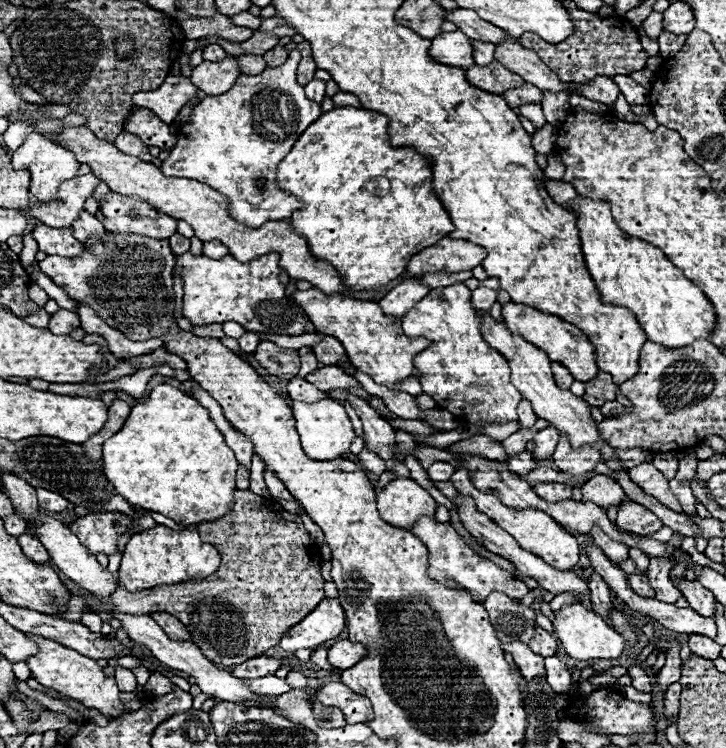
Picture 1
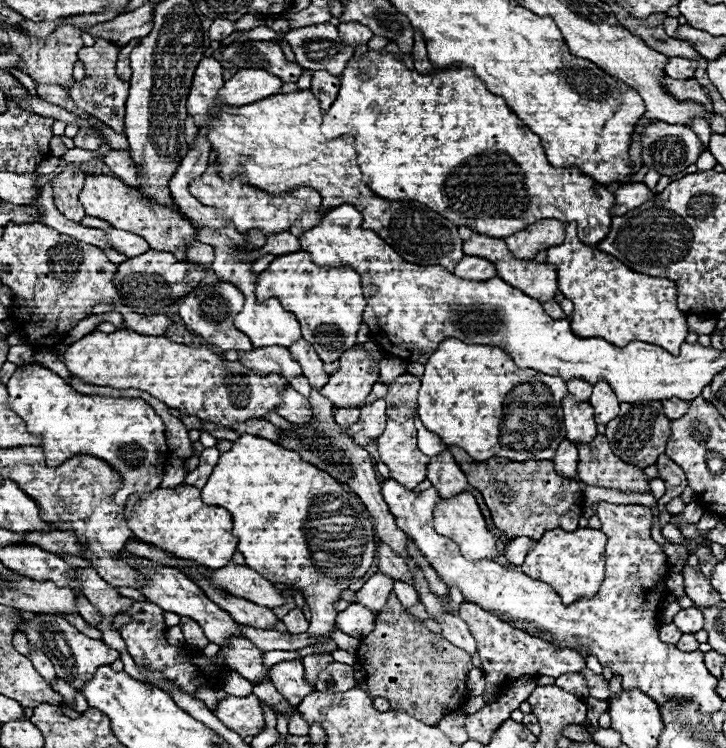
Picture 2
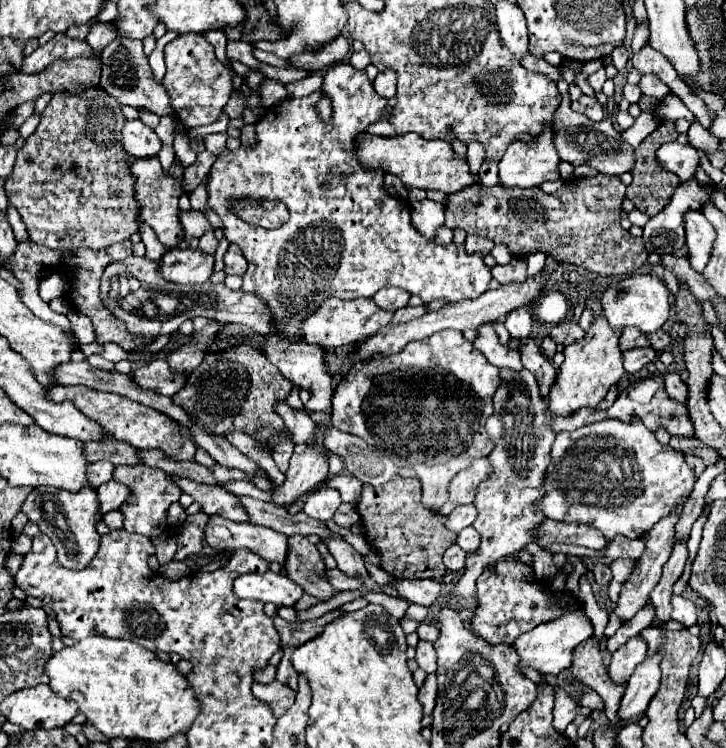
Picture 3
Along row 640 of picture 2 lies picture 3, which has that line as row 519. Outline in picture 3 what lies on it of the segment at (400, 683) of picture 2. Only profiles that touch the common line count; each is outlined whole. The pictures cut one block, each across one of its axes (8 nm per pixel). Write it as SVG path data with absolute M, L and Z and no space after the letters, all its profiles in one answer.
M394 476L380 488L364 486L356 510L362 518L368 544L378 550L382 558L382 570L404 580L440 580L446 574L442 554L456 542L456 534L446 528L446 516L422 506L420 494L422 490L418 480Z

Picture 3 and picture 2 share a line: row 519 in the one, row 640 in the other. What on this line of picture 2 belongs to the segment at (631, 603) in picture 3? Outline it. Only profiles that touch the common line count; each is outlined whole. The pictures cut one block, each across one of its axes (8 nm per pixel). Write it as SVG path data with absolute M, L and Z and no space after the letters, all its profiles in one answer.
M664 624L664 626L660 628L660 638L662 638L664 642L676 644L676 642L680 640L680 636L682 636L682 632L680 632L674 624Z

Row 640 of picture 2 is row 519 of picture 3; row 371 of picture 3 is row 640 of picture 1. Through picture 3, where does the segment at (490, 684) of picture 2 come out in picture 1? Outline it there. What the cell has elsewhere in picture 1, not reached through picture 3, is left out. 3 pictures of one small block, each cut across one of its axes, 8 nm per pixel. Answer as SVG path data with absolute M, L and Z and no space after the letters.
M492 592L484 600L484 608L488 610L490 624L494 626L502 642L508 640L528 642L532 638L536 626L536 610L522 606L520 600L512 600L500 592Z

